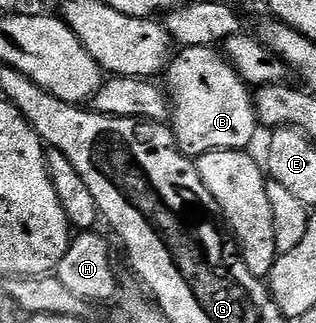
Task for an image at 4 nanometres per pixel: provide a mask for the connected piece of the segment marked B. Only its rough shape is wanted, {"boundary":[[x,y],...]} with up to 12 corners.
{"boundary":[[216,46],[169,61],[176,146],[249,149],[254,94]]}

